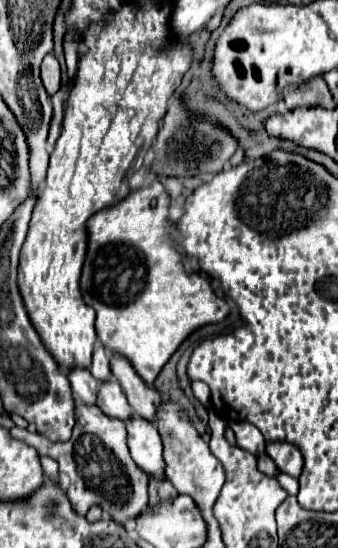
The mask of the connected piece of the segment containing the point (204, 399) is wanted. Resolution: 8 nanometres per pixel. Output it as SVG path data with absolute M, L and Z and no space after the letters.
M195 381L191 387L193 387L195 397L197 397L205 407L209 407L209 387L207 387L205 383L201 383L201 381Z

